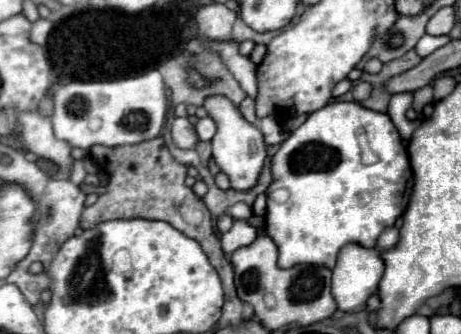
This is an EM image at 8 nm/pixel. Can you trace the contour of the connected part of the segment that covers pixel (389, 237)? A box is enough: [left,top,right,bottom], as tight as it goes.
[376,227,398,251]

